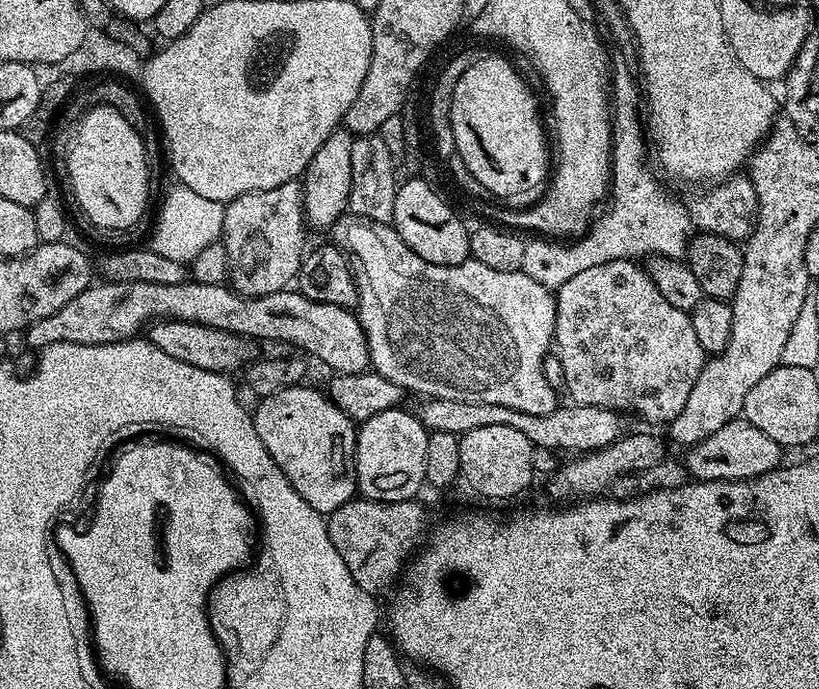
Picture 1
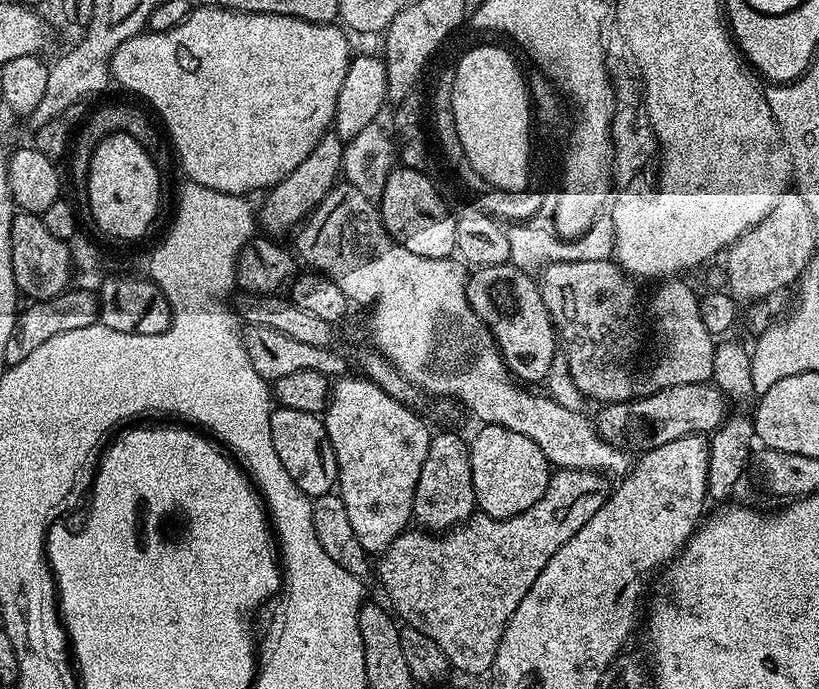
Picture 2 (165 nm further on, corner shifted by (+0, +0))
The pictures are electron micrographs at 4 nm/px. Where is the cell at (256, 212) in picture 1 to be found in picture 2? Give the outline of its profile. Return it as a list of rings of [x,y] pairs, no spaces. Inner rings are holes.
[[[325,135],[324,139],[318,142],[318,146],[314,146],[314,150],[310,150],[310,154],[306,154],[306,159],[298,165],[298,170],[291,172],[285,180],[278,182],[270,189],[267,193],[268,201],[265,202],[264,209],[261,212],[259,209],[258,212],[259,223],[261,220],[265,230],[268,231],[265,233],[276,238],[280,238],[283,232],[290,231],[289,233],[291,233],[297,225],[311,216],[312,211],[323,200],[328,199],[328,192],[337,187],[338,177],[342,172],[344,146],[345,141],[341,140],[339,136]]]

